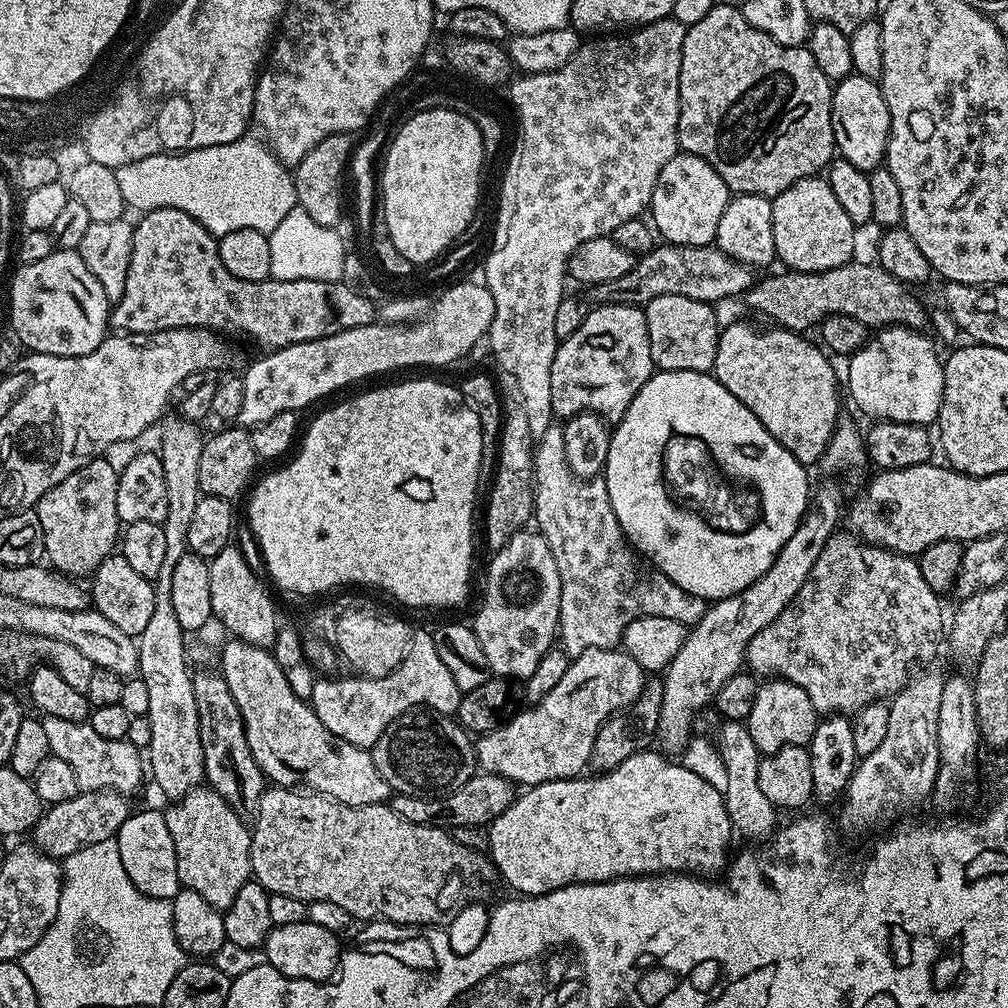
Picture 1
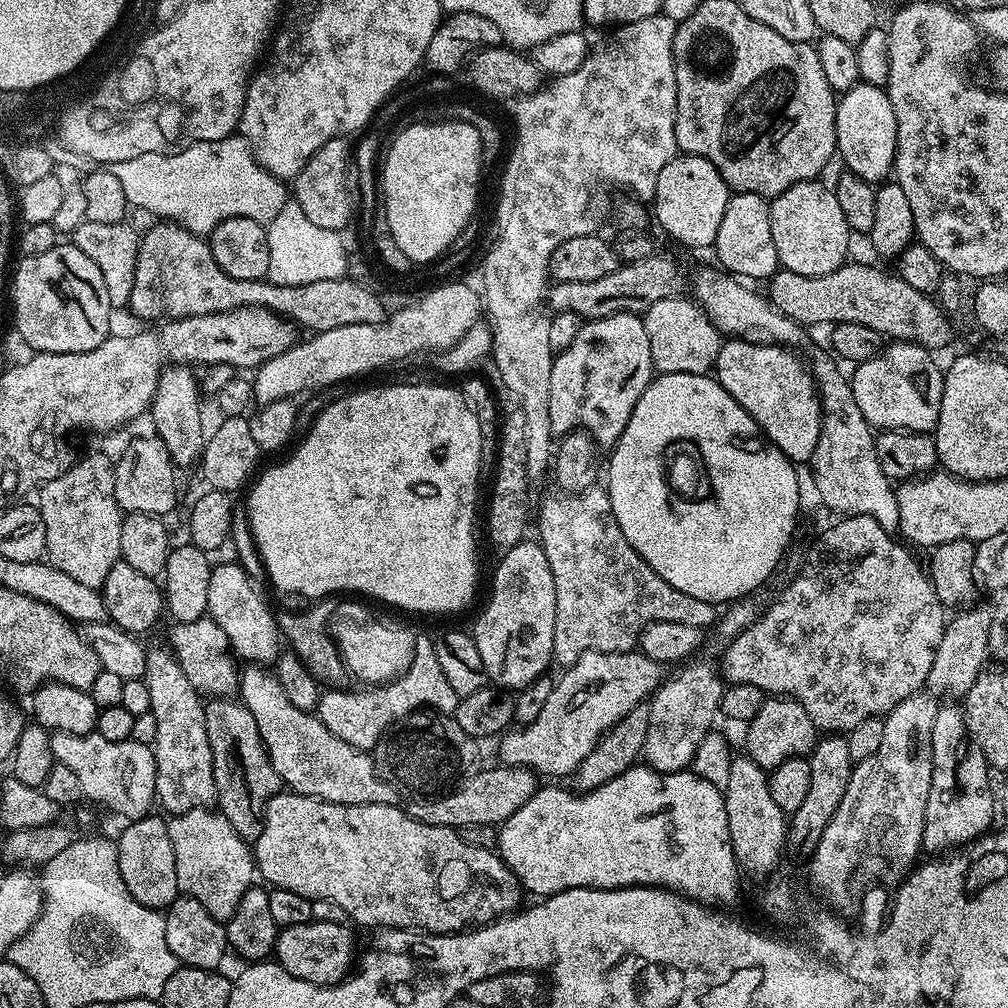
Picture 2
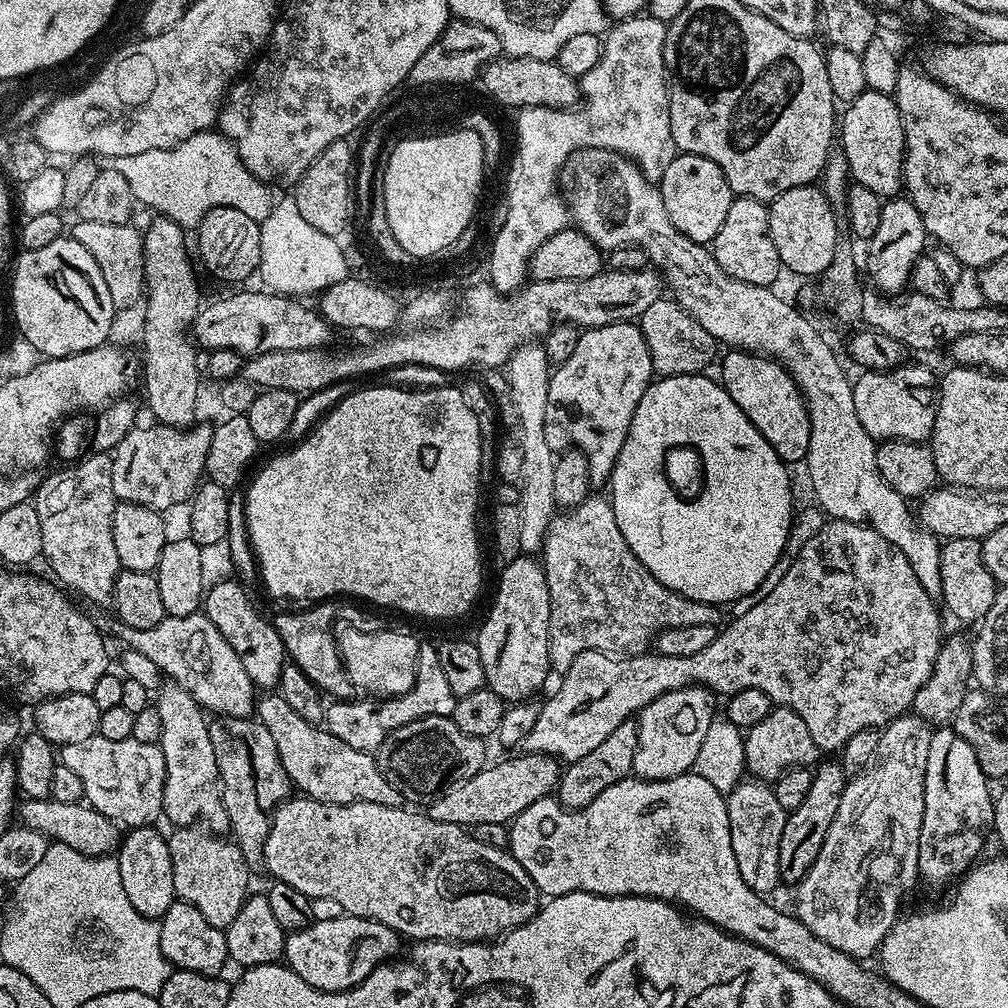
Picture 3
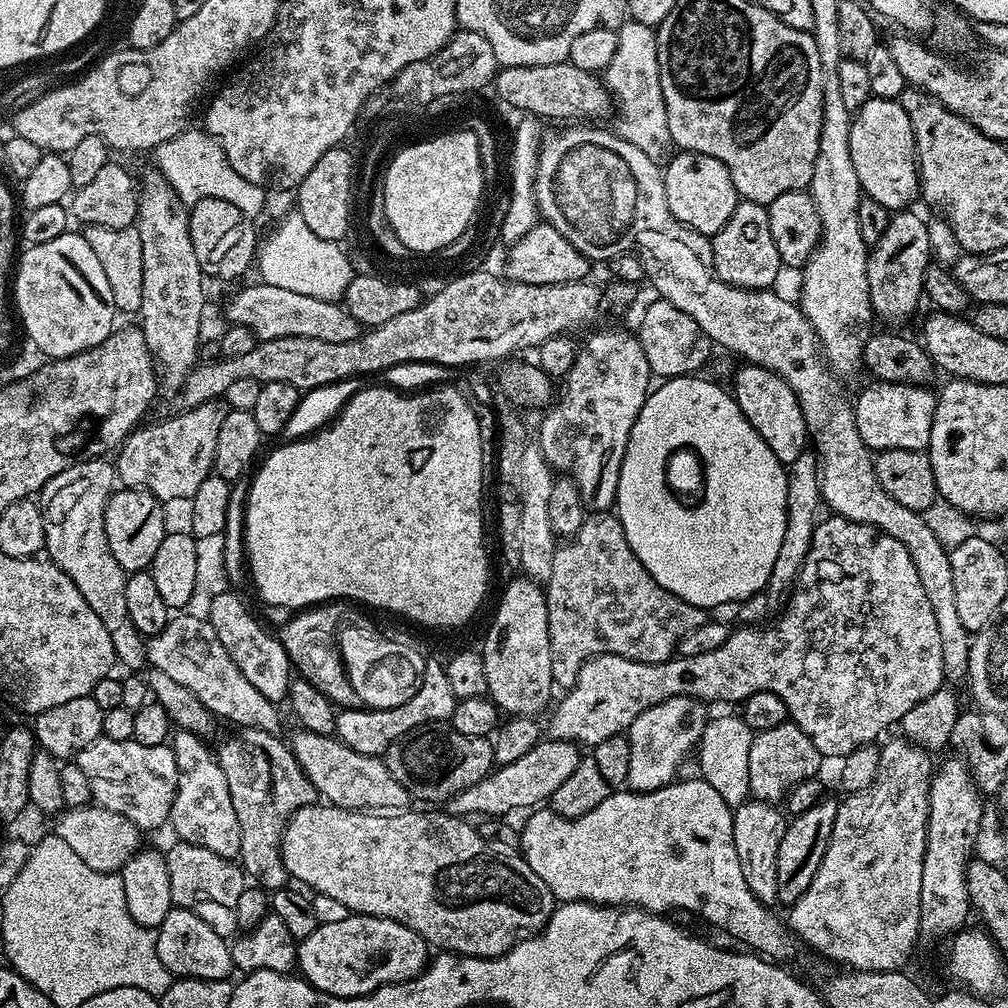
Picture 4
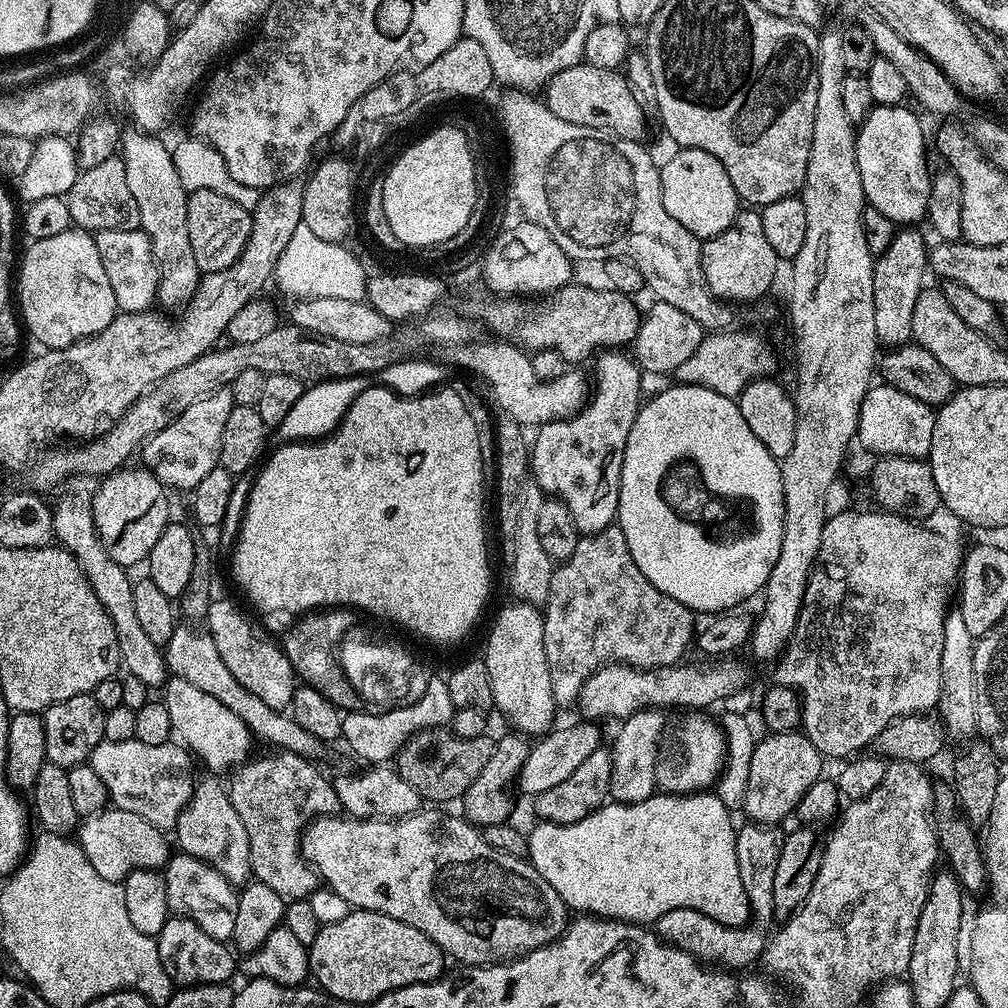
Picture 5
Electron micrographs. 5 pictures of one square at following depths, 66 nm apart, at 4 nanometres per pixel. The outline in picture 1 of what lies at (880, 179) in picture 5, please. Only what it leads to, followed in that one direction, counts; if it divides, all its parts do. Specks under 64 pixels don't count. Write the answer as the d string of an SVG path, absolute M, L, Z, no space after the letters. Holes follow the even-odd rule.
M853 74L833 87L832 129L836 152L843 160L850 162L850 166L858 166L858 170L869 173L885 163L890 134L890 110L886 110L886 102L877 81Z

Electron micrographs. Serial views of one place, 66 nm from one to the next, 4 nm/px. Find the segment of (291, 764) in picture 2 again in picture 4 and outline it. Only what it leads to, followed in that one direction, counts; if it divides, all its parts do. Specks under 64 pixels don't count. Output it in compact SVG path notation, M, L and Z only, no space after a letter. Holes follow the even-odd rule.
M296 730L290 739L290 747L298 766L302 766L306 778L310 778L317 793L327 803L338 808L371 810L381 814L395 814L409 807L406 786L386 770L381 757L358 754L358 750L350 750L350 746L343 744L335 735L323 736L303 730Z

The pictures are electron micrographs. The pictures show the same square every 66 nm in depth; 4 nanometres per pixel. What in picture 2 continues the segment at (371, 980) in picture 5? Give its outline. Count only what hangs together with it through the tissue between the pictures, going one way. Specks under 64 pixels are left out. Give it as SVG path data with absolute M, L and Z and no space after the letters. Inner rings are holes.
M313 919L309 924L302 926L281 928L276 934L275 963L282 965L292 976L297 976L299 980L305 980L311 984L325 986L338 984L349 975L354 964L350 929L351 927L343 924Z

